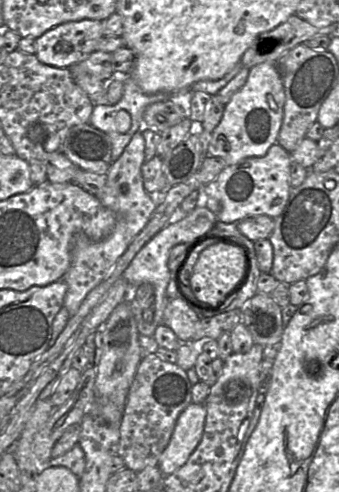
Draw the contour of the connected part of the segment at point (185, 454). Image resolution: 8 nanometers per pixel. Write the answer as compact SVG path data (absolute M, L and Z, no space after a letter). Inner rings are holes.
M191 403L179 415L169 444L158 461L164 476L183 466L202 439L206 418L204 404Z

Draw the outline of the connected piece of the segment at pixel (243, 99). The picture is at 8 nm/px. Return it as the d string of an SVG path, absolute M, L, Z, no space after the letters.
M264 62L249 69L244 86L225 104L222 118L212 132L208 155L221 157L226 165L234 165L248 157L262 157L276 143L282 125L285 105L285 90L275 63Z

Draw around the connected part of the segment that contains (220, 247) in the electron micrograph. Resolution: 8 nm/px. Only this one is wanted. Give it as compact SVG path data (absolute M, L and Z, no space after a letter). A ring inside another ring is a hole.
M220 243L200 254L194 266L191 285L200 300L216 303L239 283L244 270L243 251L235 246Z

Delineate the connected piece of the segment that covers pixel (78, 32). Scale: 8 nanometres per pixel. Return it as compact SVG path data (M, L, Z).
M84 19L62 23L36 40L36 57L46 65L68 68L84 61L97 49L103 30L100 20Z

